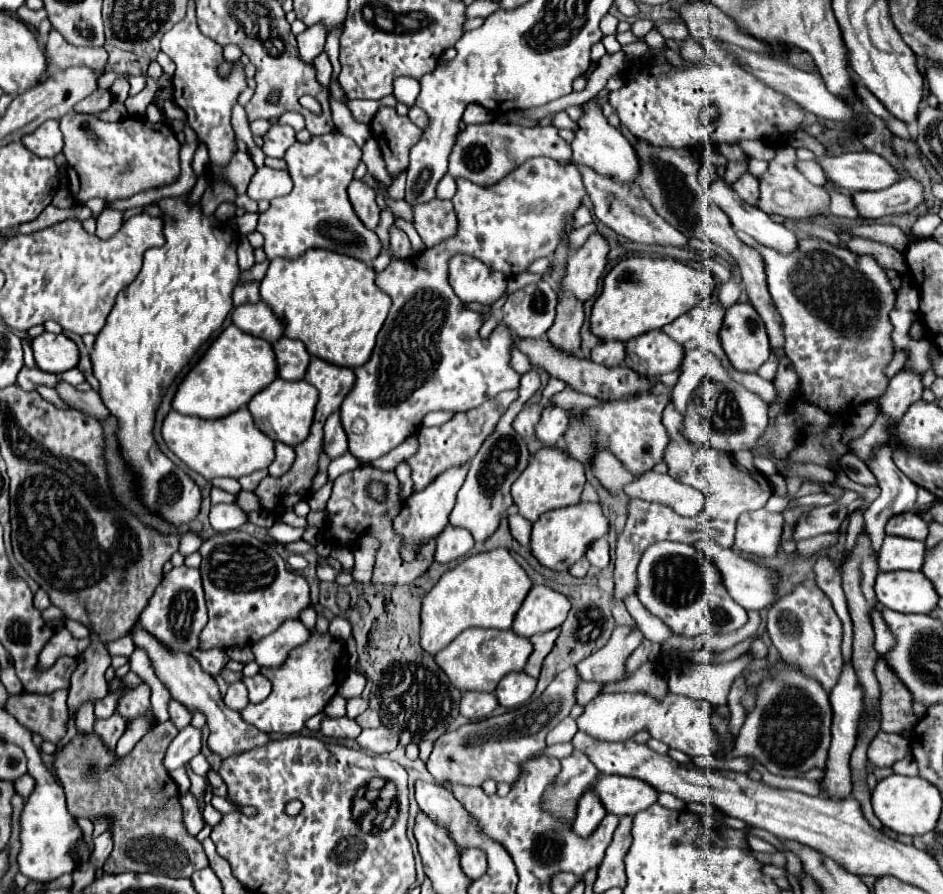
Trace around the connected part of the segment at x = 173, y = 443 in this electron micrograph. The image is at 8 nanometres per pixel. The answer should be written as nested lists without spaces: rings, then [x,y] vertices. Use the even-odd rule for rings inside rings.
[[[246,407],[222,417],[222,419],[200,419],[188,417],[178,411],[170,411],[162,423],[162,437],[168,449],[188,465],[188,469],[200,473],[208,481],[214,477],[250,475],[256,469],[268,467],[274,459],[274,441],[260,433]]]

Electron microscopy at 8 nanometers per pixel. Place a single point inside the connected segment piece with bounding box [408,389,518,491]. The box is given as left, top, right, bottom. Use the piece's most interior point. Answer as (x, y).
(455, 442)

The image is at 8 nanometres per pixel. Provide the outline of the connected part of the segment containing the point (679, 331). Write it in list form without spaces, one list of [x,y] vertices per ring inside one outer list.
[[[696,305],[692,311],[680,315],[676,321],[668,323],[662,327],[662,331],[672,337],[674,341],[678,343],[684,343],[688,339],[694,339],[696,337],[696,329],[702,325],[702,319],[704,319],[704,307],[702,305]]]

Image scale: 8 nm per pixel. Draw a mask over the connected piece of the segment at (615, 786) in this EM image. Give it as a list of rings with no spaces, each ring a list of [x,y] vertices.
[[[602,775],[594,789],[600,795],[606,811],[618,817],[634,815],[658,801],[658,791],[654,791],[654,787],[632,777]]]

